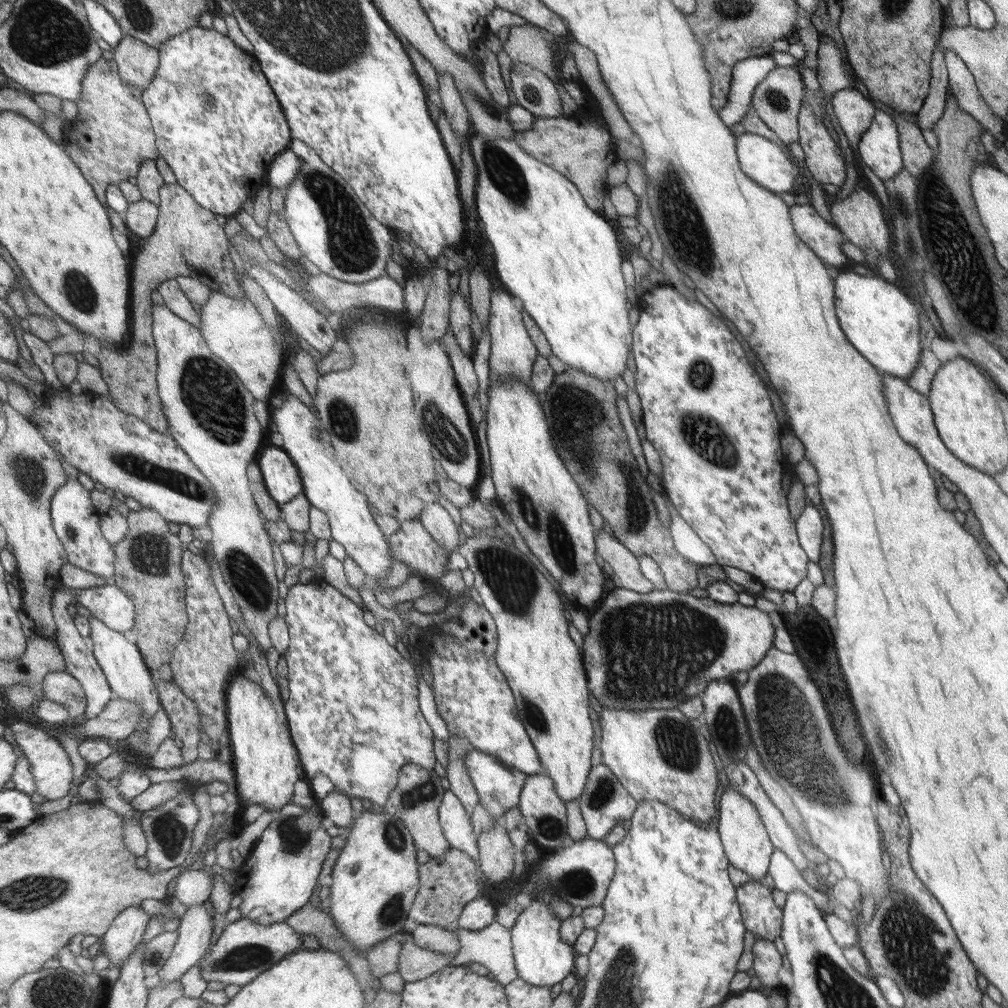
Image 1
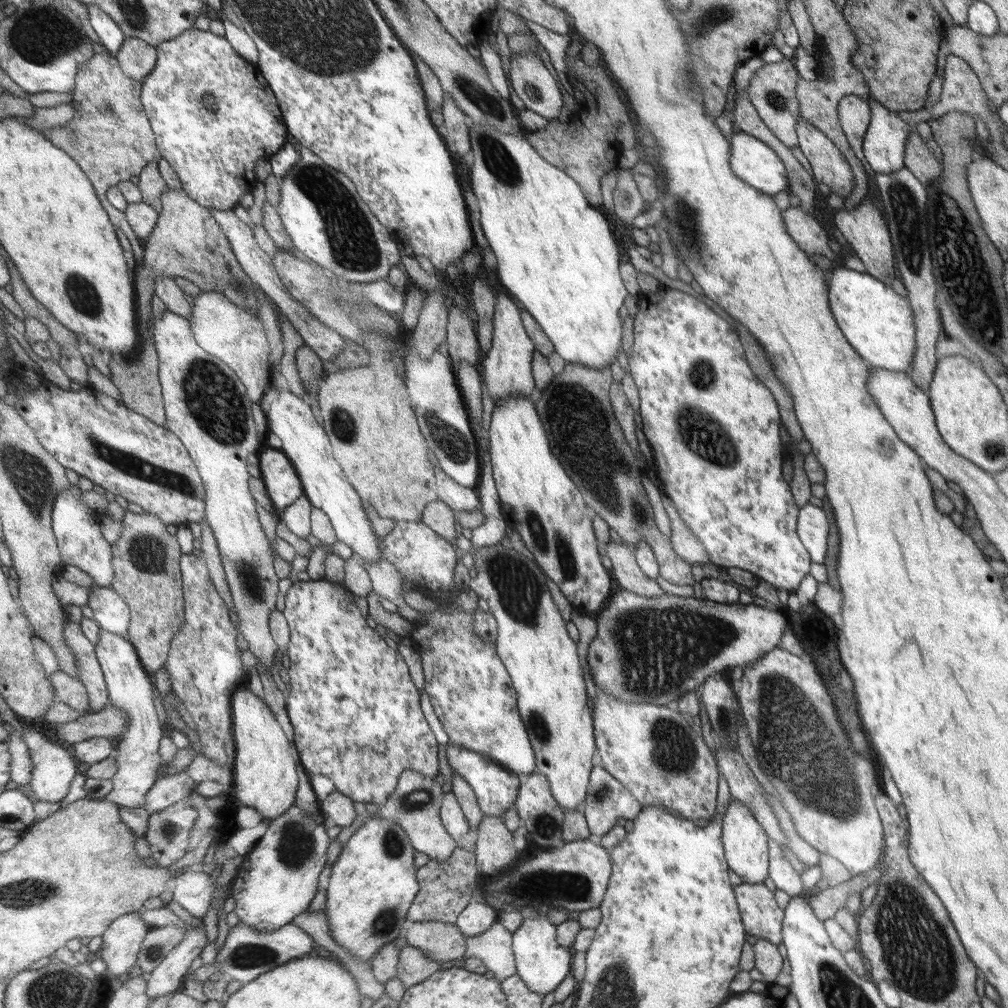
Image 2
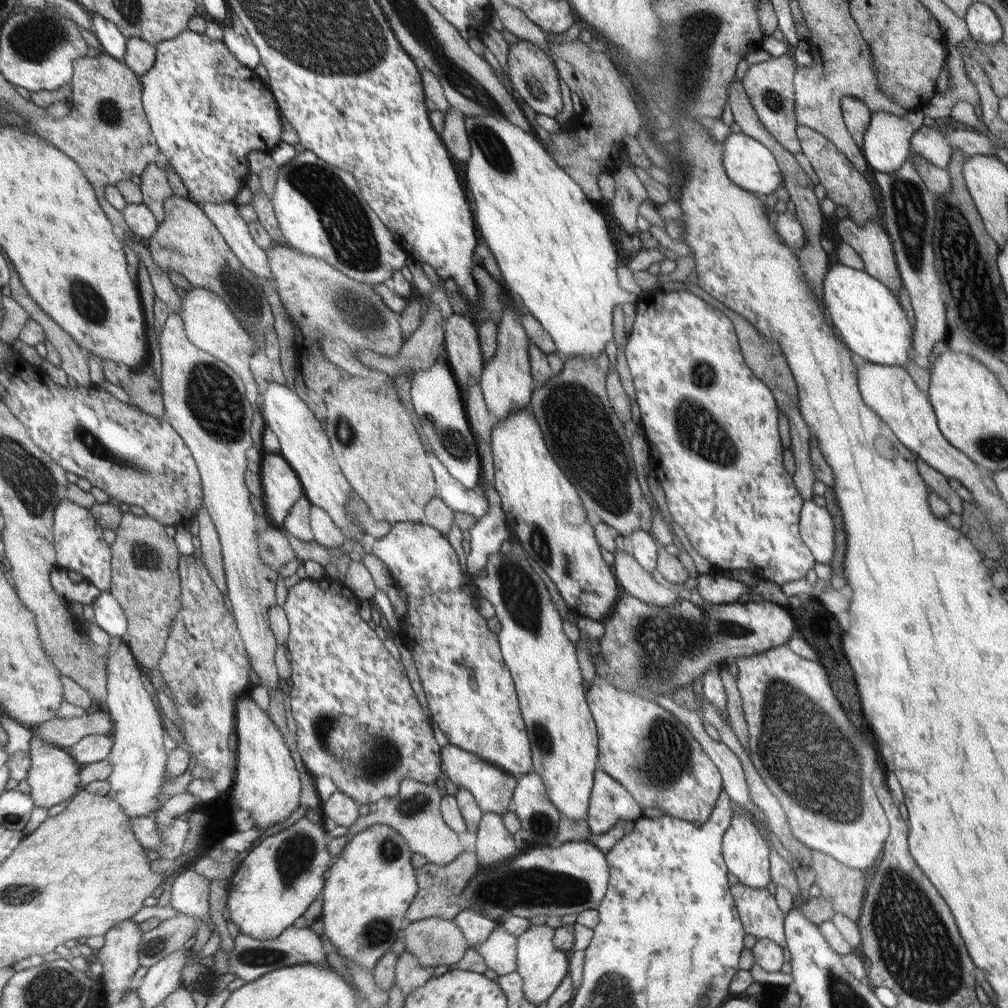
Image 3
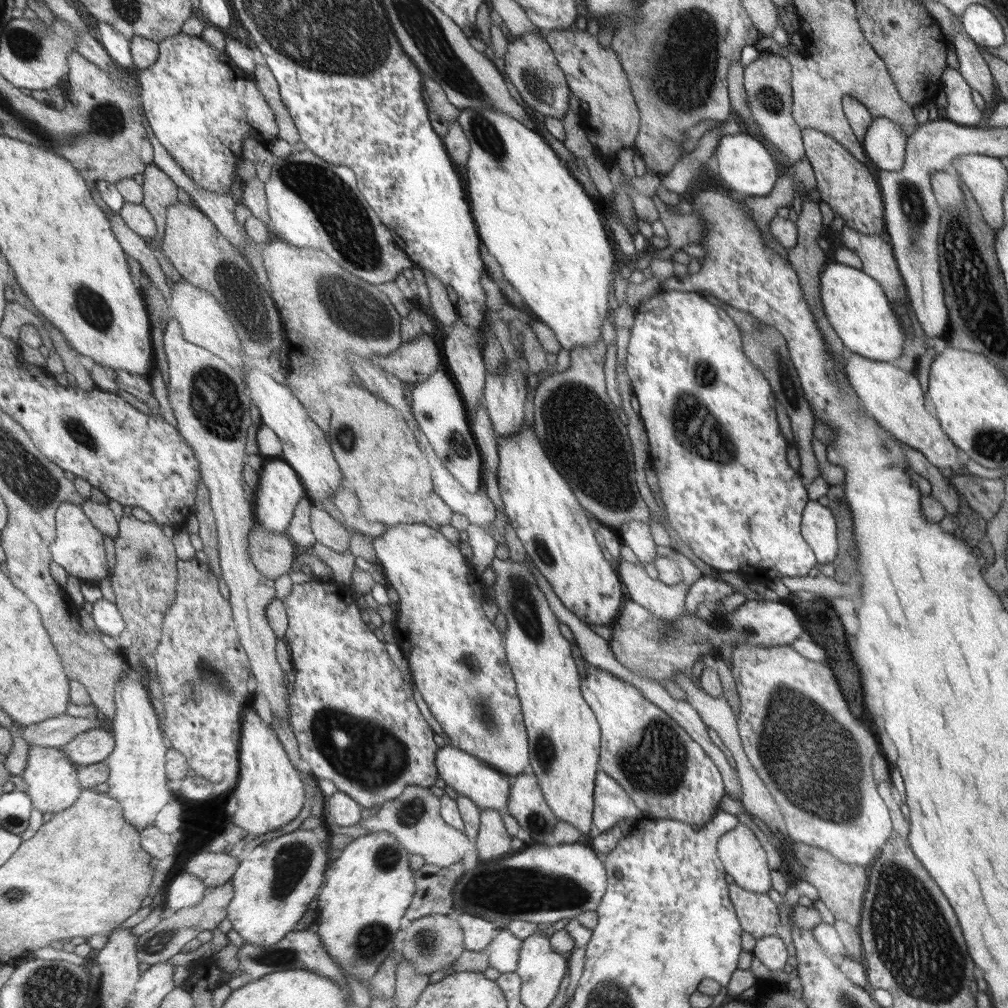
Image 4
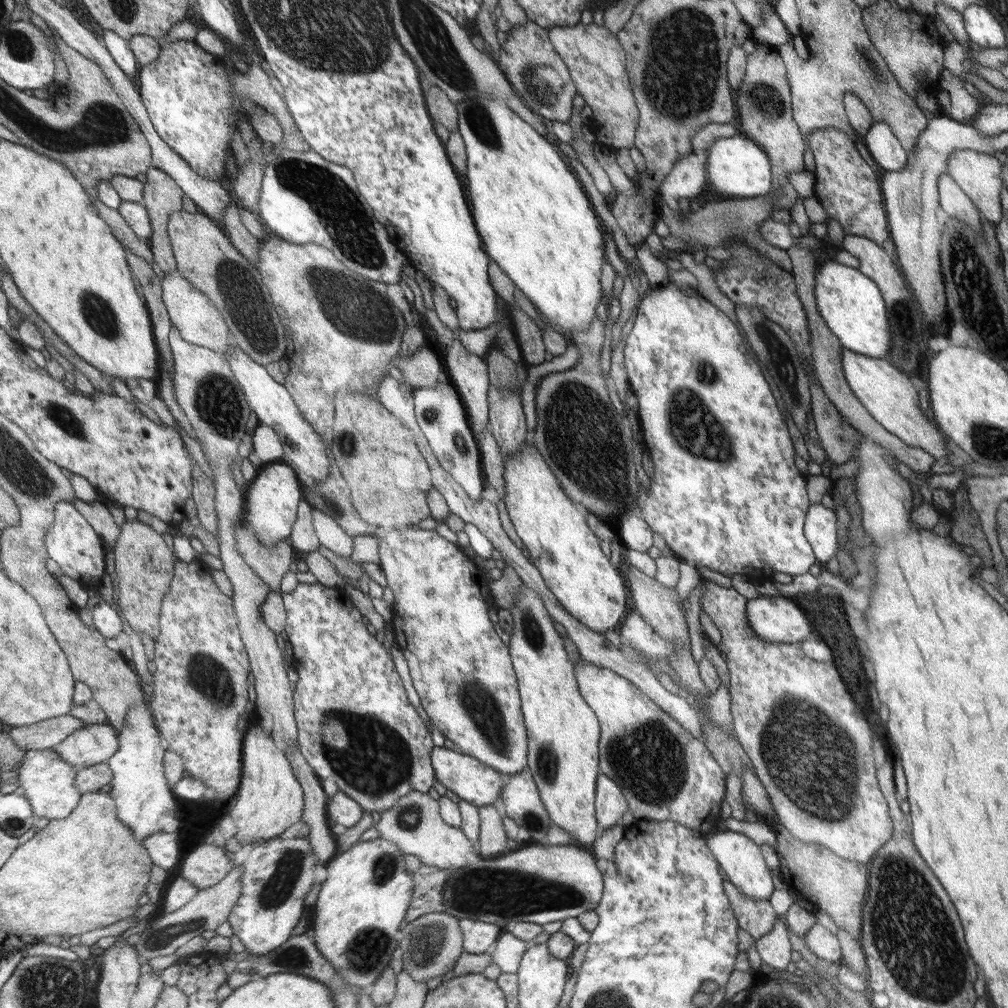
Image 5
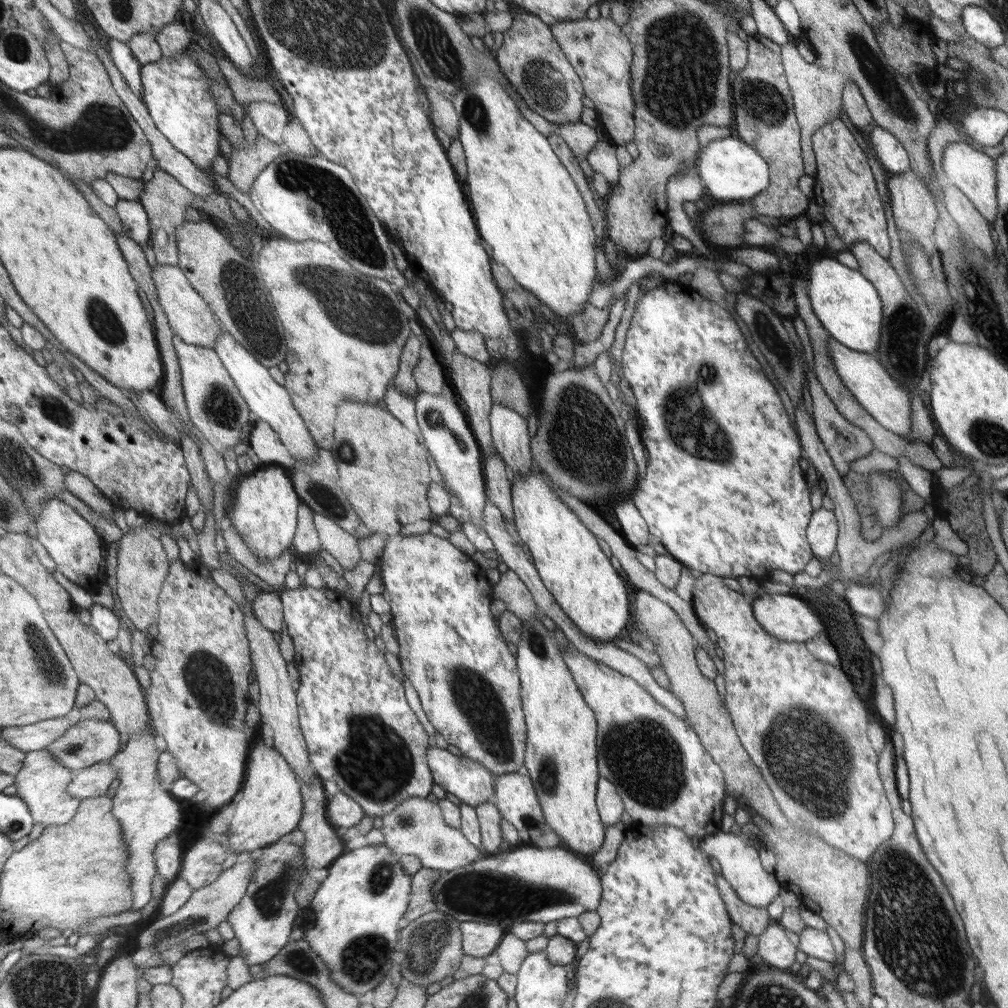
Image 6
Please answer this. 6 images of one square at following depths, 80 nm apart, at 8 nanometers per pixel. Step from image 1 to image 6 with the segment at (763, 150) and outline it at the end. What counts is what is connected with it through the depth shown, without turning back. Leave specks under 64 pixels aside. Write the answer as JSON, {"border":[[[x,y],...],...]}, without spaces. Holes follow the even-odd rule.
{"border":[[[737,136],[712,140],[707,144],[704,150],[699,151],[696,169],[704,184],[704,190],[723,203],[749,201],[762,193],[770,182],[766,159]]]}

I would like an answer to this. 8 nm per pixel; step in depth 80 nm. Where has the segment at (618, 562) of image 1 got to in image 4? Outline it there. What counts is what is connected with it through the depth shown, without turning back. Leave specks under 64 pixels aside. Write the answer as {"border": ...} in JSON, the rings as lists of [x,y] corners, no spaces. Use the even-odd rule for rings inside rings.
{"border":[[[621,558],[617,561],[619,566],[616,566],[616,570],[633,602],[639,603],[661,621],[674,621],[684,611],[683,601],[690,589],[688,584],[667,585],[651,579],[640,565]]]}

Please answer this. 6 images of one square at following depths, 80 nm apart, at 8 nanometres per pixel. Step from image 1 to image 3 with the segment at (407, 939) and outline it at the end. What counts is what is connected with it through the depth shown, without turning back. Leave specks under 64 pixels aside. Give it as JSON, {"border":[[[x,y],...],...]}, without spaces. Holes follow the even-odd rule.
{"border":[[[404,951],[396,959],[394,966],[394,984],[397,985],[405,996],[415,988],[421,986],[434,974],[435,968],[424,967],[419,964],[415,955]]]}

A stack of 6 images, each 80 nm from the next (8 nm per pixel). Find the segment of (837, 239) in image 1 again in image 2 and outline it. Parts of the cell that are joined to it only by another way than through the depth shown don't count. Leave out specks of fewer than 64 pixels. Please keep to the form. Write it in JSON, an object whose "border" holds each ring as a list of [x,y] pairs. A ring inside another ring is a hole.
{"border":[[[799,206],[789,207],[782,211],[782,219],[793,242],[805,254],[820,254],[830,261],[835,258],[827,243],[827,233],[811,213]]]}

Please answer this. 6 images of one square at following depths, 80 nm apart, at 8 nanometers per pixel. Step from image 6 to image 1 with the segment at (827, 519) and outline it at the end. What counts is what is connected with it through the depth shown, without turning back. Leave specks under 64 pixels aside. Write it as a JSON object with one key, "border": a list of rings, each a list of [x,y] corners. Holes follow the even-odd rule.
{"border":[[[805,505],[794,527],[797,530],[798,544],[813,563],[819,562],[819,547],[822,530],[825,528],[825,516],[818,506]]]}

